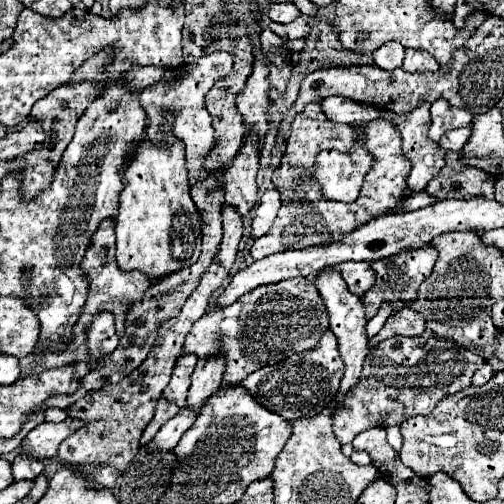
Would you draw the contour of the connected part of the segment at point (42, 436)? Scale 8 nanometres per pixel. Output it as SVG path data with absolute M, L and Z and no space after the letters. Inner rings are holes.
M66 417L62 423L46 423L44 421L34 431L30 431L26 441L22 441L22 449L24 449L24 453L34 455L36 459L54 457L58 453L60 443L66 437L70 437L72 433L76 433L82 425L84 425L84 421L78 421L72 417Z

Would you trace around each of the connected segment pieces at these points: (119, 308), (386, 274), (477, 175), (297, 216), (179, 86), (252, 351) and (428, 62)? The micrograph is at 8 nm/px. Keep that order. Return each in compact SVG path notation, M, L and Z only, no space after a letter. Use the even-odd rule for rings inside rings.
M102 221L102 225L98 227L94 239L92 239L92 245L90 249L86 251L84 255L84 261L82 261L82 271L84 275L90 279L90 293L88 293L88 301L84 305L84 313L80 315L78 323L74 325L74 341L70 343L70 347L62 353L62 355L46 355L46 359L42 361L42 367L34 367L34 353L30 353L30 357L22 357L20 359L20 369L24 375L32 375L32 373L40 373L40 371L46 371L50 367L62 367L62 365L68 365L68 363L74 363L74 361L80 361L80 351L84 347L84 333L88 329L88 323L92 321L94 313L102 313L102 311L110 311L114 315L114 323L116 323L116 331L118 331L118 337L122 337L122 331L124 331L124 319L126 319L126 303L134 303L134 299L140 299L144 295L144 291L150 287L150 281L140 273L140 271L130 271L130 273L122 273L122 269L116 265L116 259L114 259L114 221Z
M420 247L420 249L414 249L414 251L404 251L402 255L394 255L390 259L380 259L380 261L374 261L374 271L376 271L376 283L374 287L362 295L362 303L364 303L364 309L366 309L366 319L374 317L380 309L380 303L400 303L394 307L394 313L400 311L402 307L414 303L418 299L418 287L424 279L430 277L432 273L432 267L436 263L436 251L434 247Z
M446 151L446 165L444 169L428 183L426 191L438 199L470 199L470 197L483 196L486 199L494 197L494 177L478 171L474 167L466 167L460 163L460 153Z
M308 103L304 107L304 111L296 113L296 117L290 125L290 137L286 139L286 151L280 159L280 165L272 173L272 183L280 191L282 207L278 211L278 217L276 217L272 229L262 239L254 241L252 259L258 261L268 255L282 253L288 247L304 249L304 247L312 247L312 245L336 243L344 235L356 231L358 227L376 219L378 215L394 211L404 201L410 169L412 169L412 163L402 153L402 137L392 119L380 117L376 121L366 123L366 127L338 125L338 123L332 123L326 119L320 103ZM356 139L360 139L364 143L366 151L374 159L372 169L366 173L366 179L364 179L364 185L362 185L362 191L360 191L356 203L336 203L336 201L324 199L322 191L316 185L314 175L312 175L316 155L324 149L336 149L342 153L350 151Z
M210 53L206 57L196 59L194 63L186 63L186 65L180 65L180 67L174 67L174 69L166 71L166 75L154 87L146 87L140 93L140 103L148 113L146 135L148 135L150 141L154 141L154 137L156 137L156 141L166 139L164 133L160 131L162 119L164 119L162 115L166 111L170 111L174 115L172 131L184 143L190 183L198 183L198 179L206 179L206 175L202 175L202 159L206 157L206 151L210 151L210 145L214 145L214 129L210 127L210 113L206 111L204 95L230 69L232 69L230 55L226 55L226 53Z
M296 277L276 285L256 287L232 305L220 311L206 313L202 319L198 319L198 323L194 323L194 327L186 335L182 355L192 353L196 357L210 357L224 351L224 383L236 385L260 367L274 365L278 363L278 359L286 359L294 351L300 353L312 349L326 329L328 313L314 283ZM278 315L282 315L282 335L270 335L270 323L278 323Z
M406 49L406 57L404 57L402 67L406 71L436 71L440 65L430 53L424 53L418 49Z

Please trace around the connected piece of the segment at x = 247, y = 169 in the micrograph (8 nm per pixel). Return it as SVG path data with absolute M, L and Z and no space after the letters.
M258 135L246 137L234 163L226 169L226 203L236 207L240 217L246 217L256 203L256 173L258 173Z

